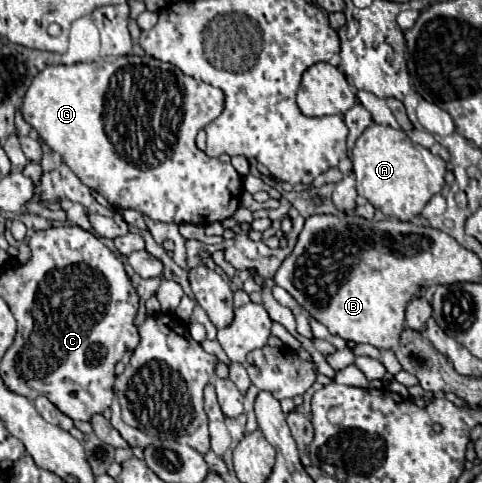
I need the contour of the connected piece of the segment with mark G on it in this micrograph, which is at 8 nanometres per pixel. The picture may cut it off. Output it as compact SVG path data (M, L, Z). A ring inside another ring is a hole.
M122 56L116 62L80 62L80 64L72 64L72 66L64 66L64 64L56 64L56 66L46 66L46 70L38 72L32 80L32 84L26 90L24 102L22 102L22 118L40 134L40 138L62 156L64 164L70 166L70 170L82 180L82 184L86 184L90 190L96 190L98 194L102 194L114 208L124 210L124 208L132 208L138 210L146 216L150 216L152 220L160 220L160 222L174 222L174 224L182 224L182 222L190 222L190 224L200 224L200 226L208 226L212 222L222 222L224 218L230 218L236 208L240 206L240 196L242 196L242 180L238 176L238 172L232 168L232 164L224 164L218 158L210 158L206 156L202 150L198 150L196 146L196 134L198 130L202 130L206 124L210 124L214 118L218 118L224 110L224 94L222 90L202 82L202 80L194 80L186 74L182 74L176 66L172 64L164 64L152 56Z

